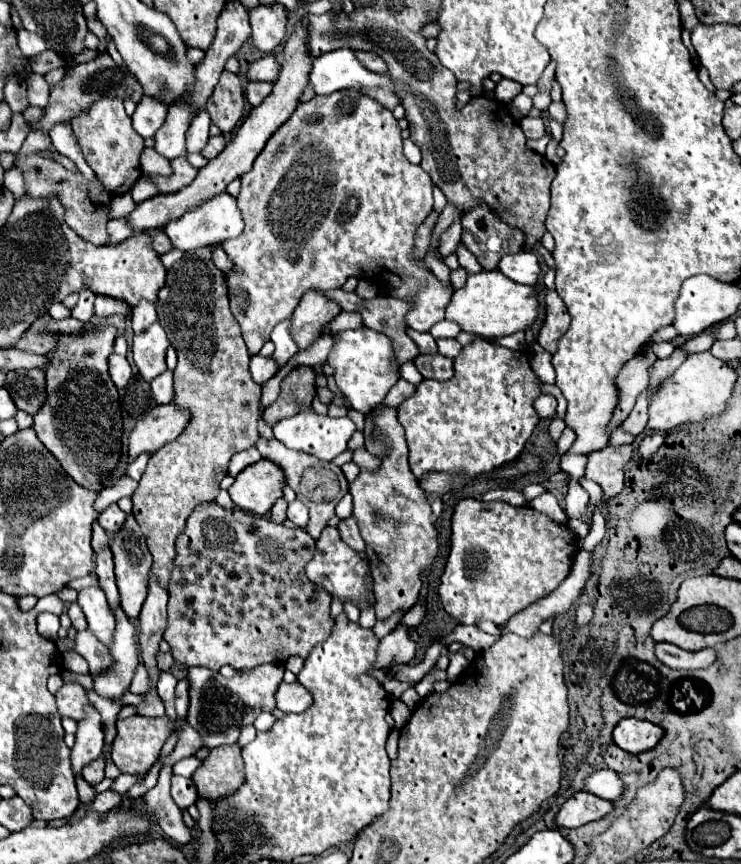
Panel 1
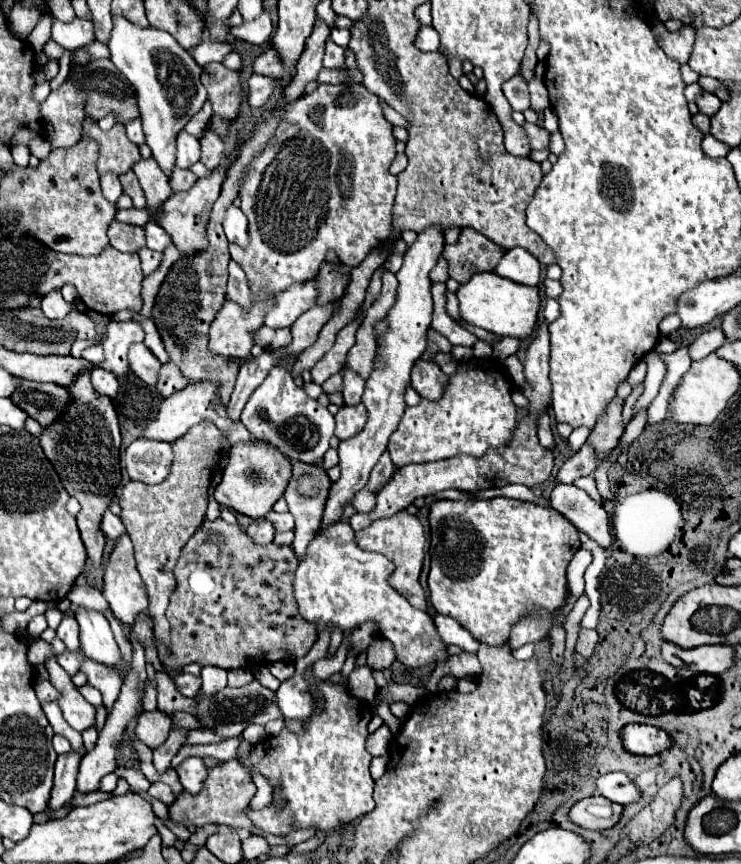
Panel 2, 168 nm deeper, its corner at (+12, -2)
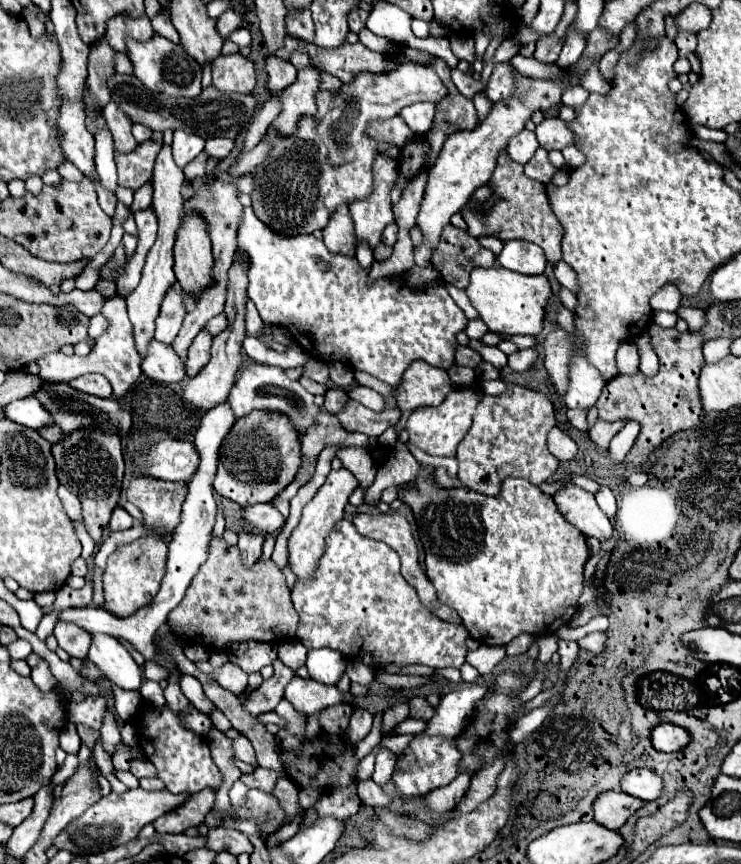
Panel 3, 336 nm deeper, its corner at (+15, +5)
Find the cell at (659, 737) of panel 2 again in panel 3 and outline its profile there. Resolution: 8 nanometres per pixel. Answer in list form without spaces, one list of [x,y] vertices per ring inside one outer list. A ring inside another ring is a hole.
[[[659,724],[651,730],[651,744],[659,752],[677,752],[689,744],[689,734],[675,724]]]

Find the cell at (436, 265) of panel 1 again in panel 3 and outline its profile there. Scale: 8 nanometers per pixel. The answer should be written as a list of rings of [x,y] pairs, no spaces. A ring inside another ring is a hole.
[[[457,344],[457,350],[455,350],[455,364],[475,368],[479,362],[481,362],[481,356],[479,356],[475,350],[471,350],[471,348],[467,348],[467,346],[459,346],[459,344]]]

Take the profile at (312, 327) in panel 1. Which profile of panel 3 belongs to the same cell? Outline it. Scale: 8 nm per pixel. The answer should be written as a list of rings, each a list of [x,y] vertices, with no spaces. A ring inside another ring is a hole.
[[[341,206],[329,220],[323,230],[323,242],[329,252],[345,254],[355,258],[355,238],[353,238],[353,222],[349,218],[347,206]]]

